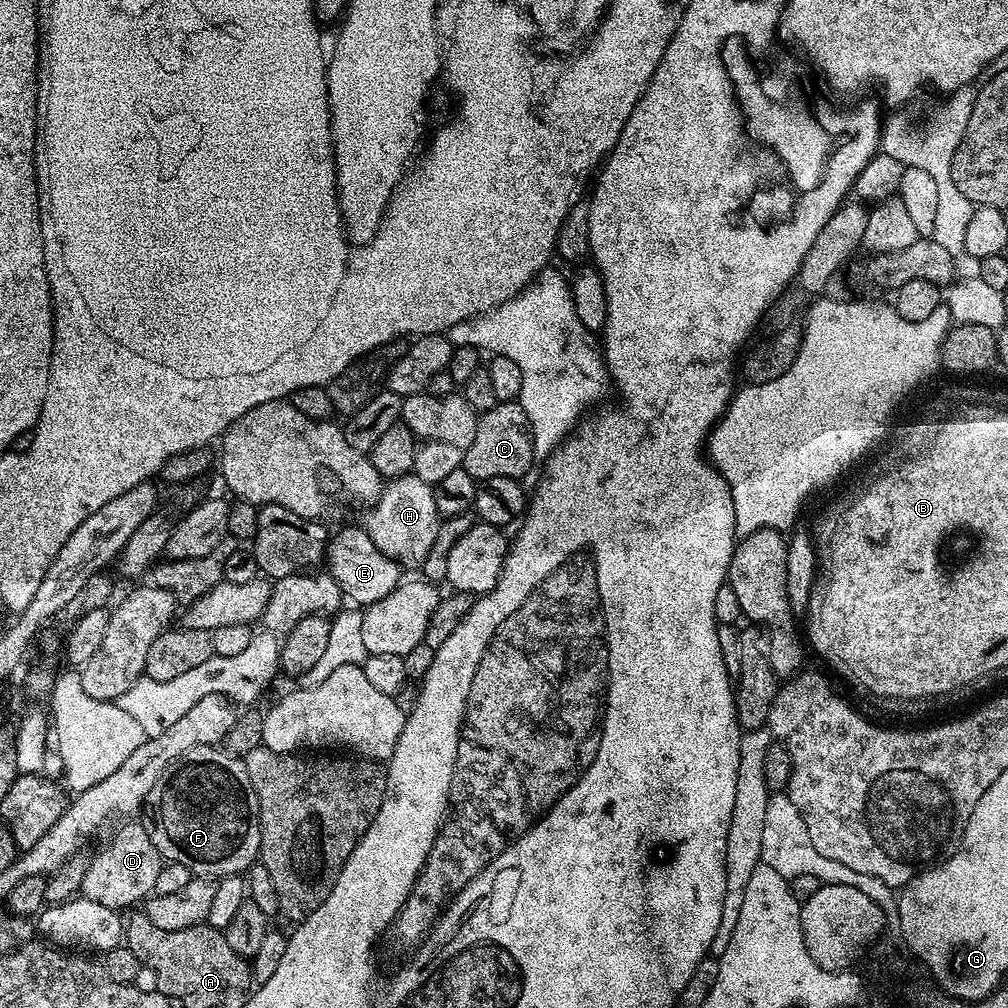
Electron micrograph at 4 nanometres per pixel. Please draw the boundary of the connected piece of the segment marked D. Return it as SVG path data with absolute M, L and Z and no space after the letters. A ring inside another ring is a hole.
M130 820L120 827L122 828L105 846L104 851L91 857L82 884L82 894L88 900L119 912L138 901L141 903L153 893L155 879L164 863L163 856L150 841L143 823Z

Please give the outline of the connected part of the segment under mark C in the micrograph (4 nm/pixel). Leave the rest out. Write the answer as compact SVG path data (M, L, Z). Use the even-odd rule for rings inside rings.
M505 400L497 402L489 412L479 417L474 442L463 449L462 467L477 482L490 478L524 478L532 468L532 460L534 461L532 431L526 418L526 410L522 410L517 401Z

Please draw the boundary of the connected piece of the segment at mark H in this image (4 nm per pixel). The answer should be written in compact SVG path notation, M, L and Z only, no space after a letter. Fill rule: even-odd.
M413 474L389 479L383 485L376 503L365 512L368 513L362 521L363 530L370 534L370 542L374 542L374 546L378 546L382 554L386 554L405 569L419 569L423 565L426 554L430 554L430 546L434 546L434 534L438 534L442 519L436 509L433 485L420 481Z

